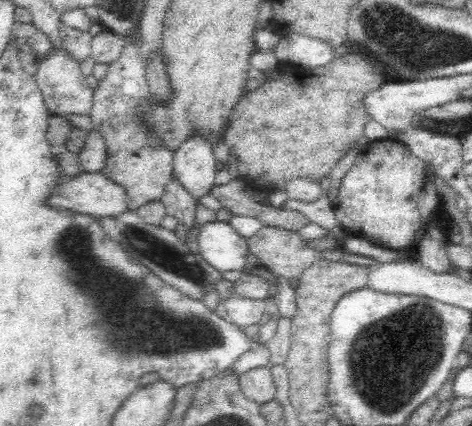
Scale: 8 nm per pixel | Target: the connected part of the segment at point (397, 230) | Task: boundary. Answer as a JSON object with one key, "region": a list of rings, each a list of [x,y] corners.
{"region":[[[395,138],[369,142],[345,173],[338,188],[337,220],[349,235],[366,238],[375,245],[413,252],[413,238],[420,229],[418,201],[424,188],[424,166]]]}

